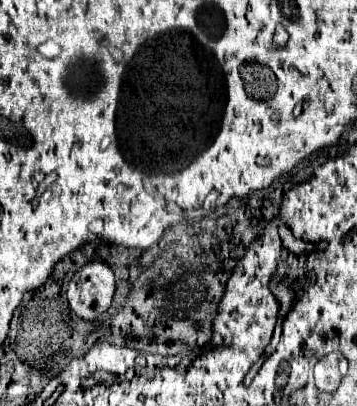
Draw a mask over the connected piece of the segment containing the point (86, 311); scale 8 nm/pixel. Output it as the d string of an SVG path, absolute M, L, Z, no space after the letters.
M89 259L73 273L67 297L69 307L83 319L99 319L111 305L115 293L115 275L101 259Z

